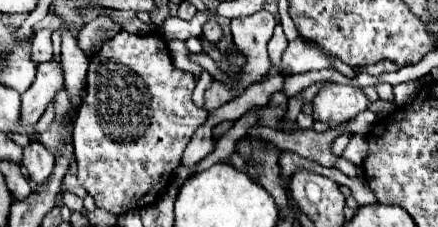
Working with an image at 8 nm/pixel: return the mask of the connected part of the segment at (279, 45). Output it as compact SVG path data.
M276 25L274 35L272 35L270 43L268 43L268 55L270 55L272 63L278 67L281 73L284 75L291 75L291 73L282 65L282 61L280 61L280 57L282 57L282 53L284 53L286 45L288 45L288 41L286 41L286 37L284 37L284 33L282 33L282 25Z

